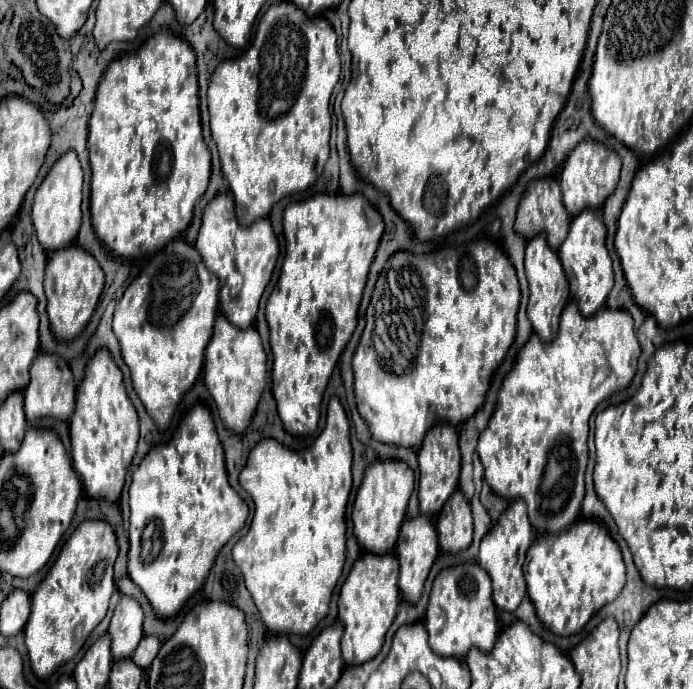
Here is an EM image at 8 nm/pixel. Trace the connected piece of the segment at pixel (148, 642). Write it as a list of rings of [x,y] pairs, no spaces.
[[[143,637],[143,641],[139,643],[139,647],[135,649],[135,653],[133,653],[131,659],[141,669],[149,669],[151,667],[151,661],[155,659],[155,655],[159,651],[159,647],[161,647],[161,641],[157,637]]]

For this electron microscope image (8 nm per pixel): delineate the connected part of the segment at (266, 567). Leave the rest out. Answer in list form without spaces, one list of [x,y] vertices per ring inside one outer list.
[[[331,397],[325,429],[309,447],[309,463],[279,441],[261,439],[249,453],[247,465],[239,475],[243,489],[249,491],[255,501],[255,515],[247,535],[233,547],[233,561],[245,577],[263,623],[275,635],[307,635],[329,611],[333,587],[345,565],[345,507],[351,493],[351,463],[349,421],[339,397]]]

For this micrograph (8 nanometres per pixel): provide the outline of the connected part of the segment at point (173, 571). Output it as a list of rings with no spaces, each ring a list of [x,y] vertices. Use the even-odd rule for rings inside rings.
[[[195,405],[181,421],[175,437],[169,443],[151,449],[137,465],[129,487],[129,507],[129,575],[145,593],[155,613],[161,619],[169,619],[177,615],[185,601],[203,587],[217,553],[239,529],[243,529],[249,517],[247,503],[229,485],[225,453],[219,443],[213,417],[205,405]]]

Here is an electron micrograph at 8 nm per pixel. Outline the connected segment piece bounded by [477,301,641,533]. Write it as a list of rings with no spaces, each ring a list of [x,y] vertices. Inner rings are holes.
[[[569,301],[563,309],[559,333],[551,343],[531,335],[521,349],[515,367],[501,385],[499,403],[487,427],[479,435],[477,451],[485,467],[485,479],[493,493],[505,497],[507,501],[523,499],[527,503],[529,521],[537,531],[561,533],[579,517],[581,501],[585,497],[583,475],[589,459],[589,417],[605,397],[629,387],[637,371],[639,353],[641,349],[635,337],[633,319],[627,311],[611,311],[609,307],[601,307],[595,315],[583,317],[575,301]]]

